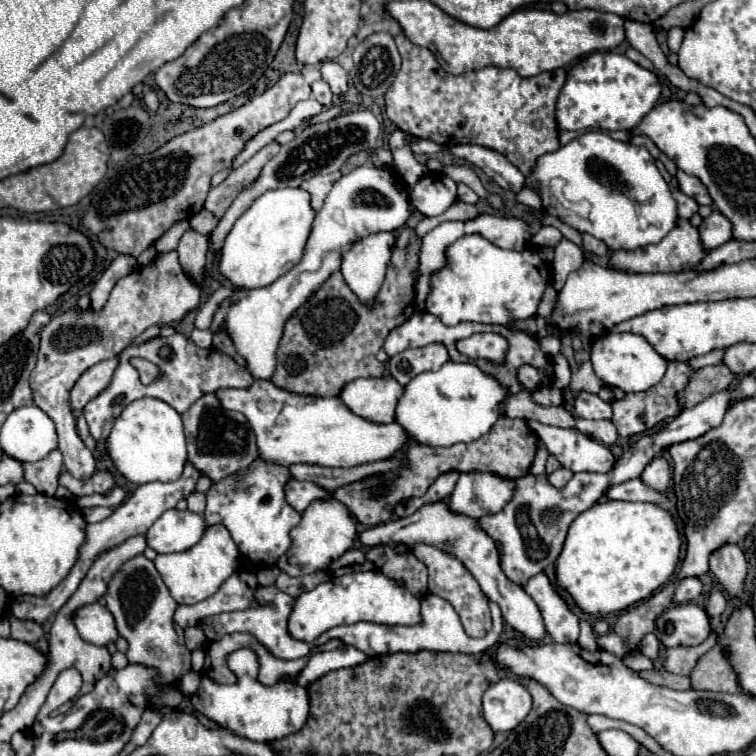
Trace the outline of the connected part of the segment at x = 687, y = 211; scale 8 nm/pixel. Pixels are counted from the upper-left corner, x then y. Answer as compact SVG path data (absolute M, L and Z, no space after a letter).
M680 190L674 192L674 200L678 202L678 218L690 218L692 214L698 212L698 204L694 198L682 194Z

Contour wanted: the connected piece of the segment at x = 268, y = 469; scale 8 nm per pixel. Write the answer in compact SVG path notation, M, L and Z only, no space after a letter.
M254 460L250 468L210 486L210 490L206 492L208 506L204 510L206 526L224 524L244 558L260 562L264 566L274 566L292 544L290 530L302 520L300 512L296 512L284 496L284 486L290 480L292 476L288 468Z

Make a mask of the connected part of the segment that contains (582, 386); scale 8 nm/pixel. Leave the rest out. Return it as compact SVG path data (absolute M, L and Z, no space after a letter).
M586 362L586 364L580 366L580 370L578 370L576 374L572 374L570 384L562 390L562 394L564 394L564 402L572 402L580 390L598 394L598 390L600 390L602 386L604 386L604 384L596 378L596 374L594 374L594 370L592 370L592 364Z

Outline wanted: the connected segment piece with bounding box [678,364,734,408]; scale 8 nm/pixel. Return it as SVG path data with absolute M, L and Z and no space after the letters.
M724 364L700 368L692 374L686 388L682 392L678 392L678 400L680 400L682 408L692 408L698 402L702 402L704 398L726 390L732 380L734 380L734 374Z

